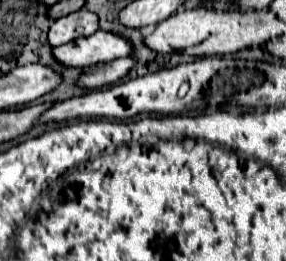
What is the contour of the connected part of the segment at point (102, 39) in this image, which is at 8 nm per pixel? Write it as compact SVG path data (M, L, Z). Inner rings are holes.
M96 31L90 37L80 37L66 45L54 47L52 57L64 67L86 69L90 65L106 63L118 57L128 57L132 51L130 43L114 33Z

